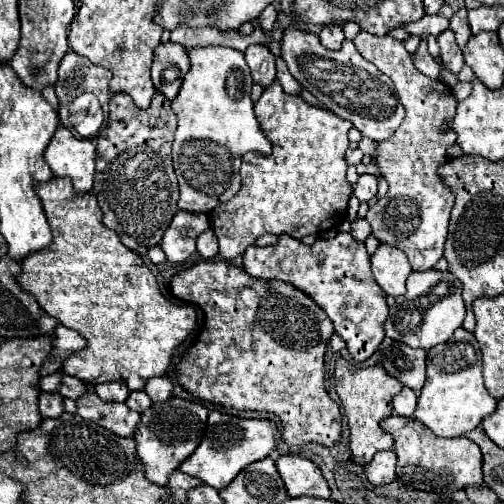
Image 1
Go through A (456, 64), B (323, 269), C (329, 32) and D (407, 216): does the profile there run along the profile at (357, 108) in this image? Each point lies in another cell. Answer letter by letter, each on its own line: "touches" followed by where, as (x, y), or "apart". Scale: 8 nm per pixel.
A: apart
B: apart
C: touches (329, 48)
D: touches (393, 85)

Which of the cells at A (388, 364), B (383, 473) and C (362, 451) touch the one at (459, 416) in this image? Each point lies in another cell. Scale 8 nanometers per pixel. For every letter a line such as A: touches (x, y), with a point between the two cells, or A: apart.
A: touches (426, 372)
B: apart
C: apart

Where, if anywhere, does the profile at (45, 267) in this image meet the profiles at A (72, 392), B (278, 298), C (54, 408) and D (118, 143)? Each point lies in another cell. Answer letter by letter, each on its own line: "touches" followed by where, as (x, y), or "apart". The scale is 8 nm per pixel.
A: touches (74, 376)
B: touches (182, 302)
C: apart
D: touches (111, 228)

